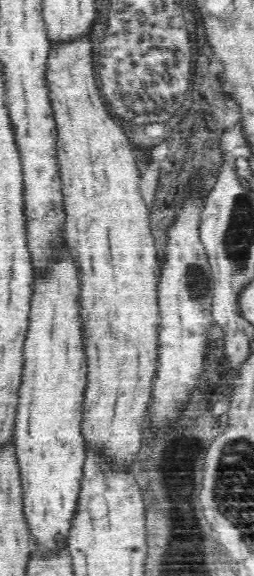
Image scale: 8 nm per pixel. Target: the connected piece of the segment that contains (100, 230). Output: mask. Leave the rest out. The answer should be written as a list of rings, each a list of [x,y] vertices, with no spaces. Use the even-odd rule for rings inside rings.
[[[85,38],[77,40],[73,44],[67,44],[62,49],[59,48],[59,51],[50,52],[48,58],[48,81],[50,82],[49,89],[51,89],[50,95],[53,101],[53,111],[55,111],[58,125],[58,149],[60,150],[61,177],[64,181],[64,203],[65,210],[67,211],[67,222],[65,222],[66,250],[69,252],[70,260],[73,261],[73,267],[77,269],[78,295],[76,301],[78,319],[80,320],[81,342],[87,366],[87,382],[84,390],[80,431],[85,441],[84,449],[86,452],[96,455],[96,458],[100,459],[104,466],[109,466],[109,470],[118,472],[118,474],[127,474],[136,462],[137,454],[142,449],[144,442],[143,431],[146,428],[146,412],[147,406],[149,406],[151,379],[154,373],[154,360],[156,359],[155,340],[160,321],[156,297],[157,275],[155,275],[156,261],[159,261],[159,258],[156,257],[154,238],[150,231],[150,212],[147,210],[147,204],[143,201],[138,187],[141,177],[141,164],[136,157],[133,145],[129,142],[129,138],[125,136],[119,124],[109,117],[108,109],[105,108],[104,101],[101,100],[100,89],[97,88],[95,83],[96,77],[93,76],[90,46],[89,38]]]

